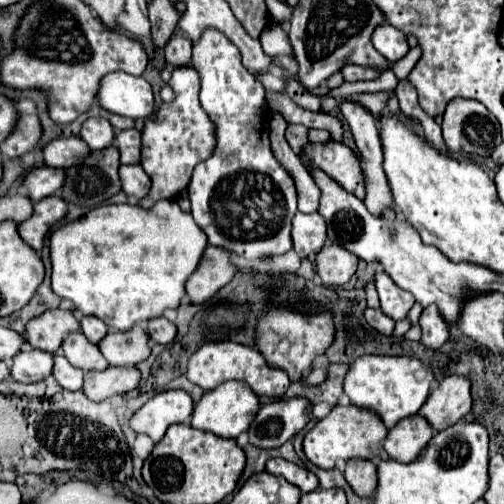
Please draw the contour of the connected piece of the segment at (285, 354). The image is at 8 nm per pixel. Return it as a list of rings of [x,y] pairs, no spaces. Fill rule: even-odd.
[[[270,310],[256,326],[256,348],[260,348],[270,366],[286,370],[290,380],[298,380],[302,374],[308,374],[314,358],[322,356],[332,340],[334,324],[330,312],[320,312],[314,318],[306,318],[292,310]]]

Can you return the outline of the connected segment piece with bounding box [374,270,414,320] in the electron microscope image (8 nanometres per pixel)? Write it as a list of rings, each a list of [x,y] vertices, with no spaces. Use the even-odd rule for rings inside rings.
[[[378,270],[374,274],[374,286],[376,286],[378,296],[380,296],[382,312],[394,320],[406,318],[406,314],[410,312],[410,308],[414,304],[414,296],[410,292],[404,292],[402,288],[398,288],[392,282],[392,278],[382,270]]]

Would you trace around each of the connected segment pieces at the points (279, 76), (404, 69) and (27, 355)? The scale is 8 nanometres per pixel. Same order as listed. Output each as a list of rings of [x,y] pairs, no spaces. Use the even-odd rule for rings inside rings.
[[[272,64],[270,70],[266,74],[255,77],[263,84],[266,90],[282,93],[285,91],[285,77],[282,69],[276,64]]]
[[[416,46],[416,48],[412,48],[400,62],[394,62],[394,64],[392,64],[392,72],[396,74],[396,78],[398,78],[398,80],[404,80],[404,78],[408,76],[408,72],[414,68],[414,64],[416,64],[418,58],[420,58],[420,48]]]
[[[28,348],[14,356],[12,378],[18,382],[40,382],[52,374],[52,368],[54,368],[52,354],[38,348]]]

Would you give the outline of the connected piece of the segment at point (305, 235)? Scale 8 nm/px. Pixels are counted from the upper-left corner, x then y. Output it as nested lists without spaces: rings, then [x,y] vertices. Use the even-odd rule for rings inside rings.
[[[298,212],[292,222],[292,242],[294,242],[294,250],[300,258],[318,254],[326,244],[324,218],[318,212],[314,212],[314,214]]]

